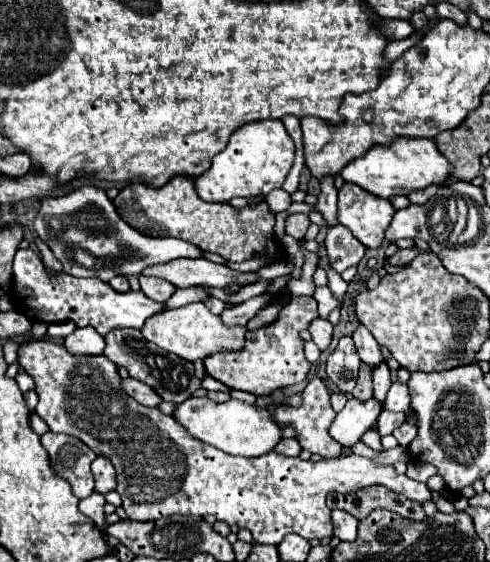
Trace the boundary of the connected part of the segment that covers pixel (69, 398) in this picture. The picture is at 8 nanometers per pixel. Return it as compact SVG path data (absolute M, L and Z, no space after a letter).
M36 340L22 342L18 348L18 364L34 378L38 404L34 412L50 426L52 432L62 432L80 438L86 442L98 456L110 458L118 472L118 488L116 492L122 498L122 508L130 516L130 520L158 520L160 516L184 514L184 516L208 516L214 514L218 520L246 528L252 532L254 542L258 544L274 544L278 546L282 538L290 532L312 540L312 538L328 538L332 536L332 520L330 508L326 506L326 494L338 492L352 494L372 485L386 486L392 492L404 494L410 500L426 502L432 500L426 484L410 480L404 474L398 474L394 466L374 464L368 458L350 454L346 458L330 458L322 462L288 458L276 452L268 452L258 458L240 458L218 452L194 436L188 436L182 424L174 420L174 416L162 414L158 408L146 408L130 398L122 390L122 378L118 374L118 366L112 360L106 360L104 354L98 356L74 356L66 352L64 344L52 340Z

